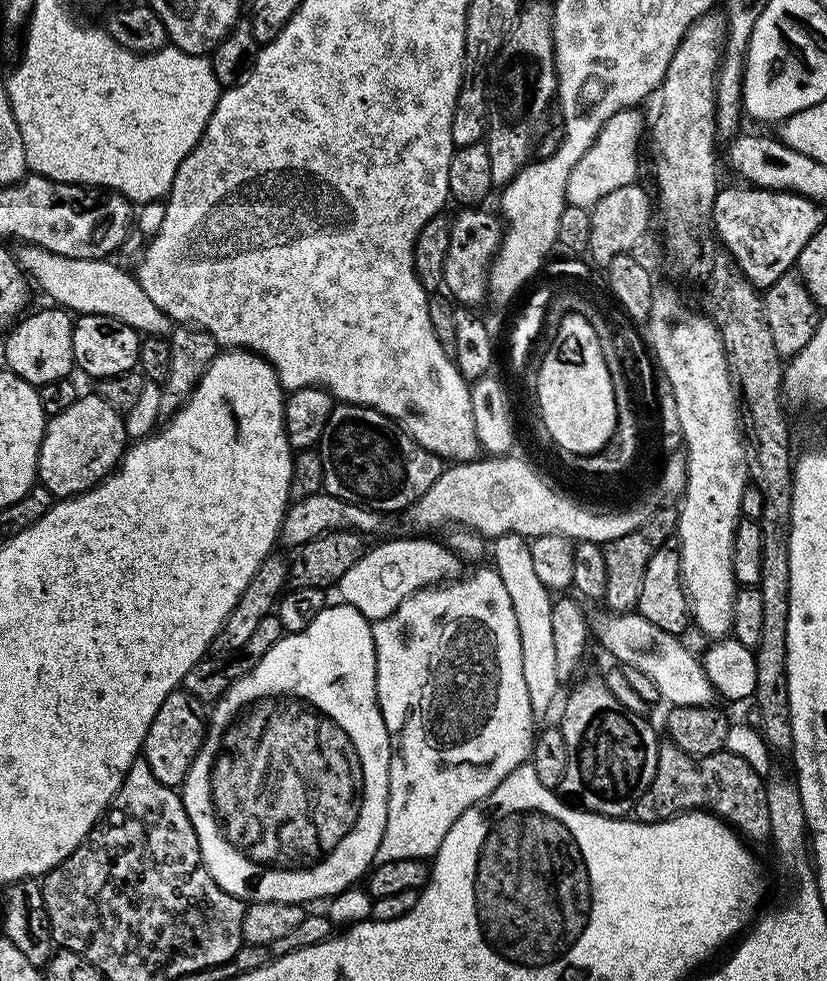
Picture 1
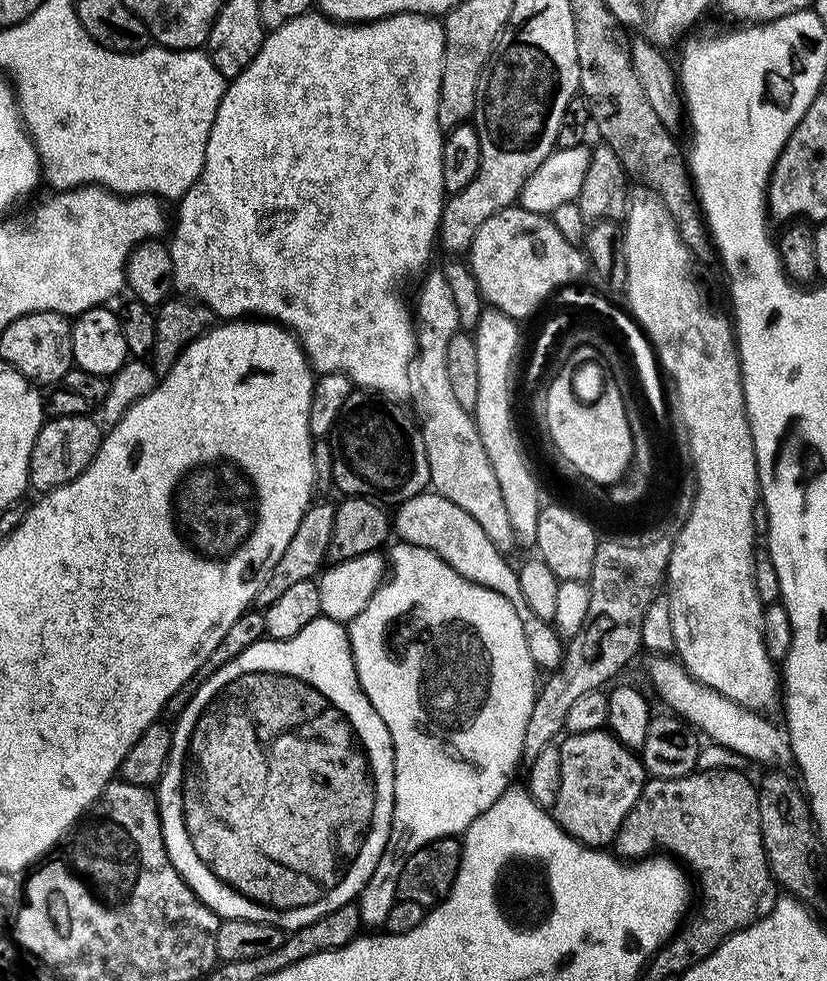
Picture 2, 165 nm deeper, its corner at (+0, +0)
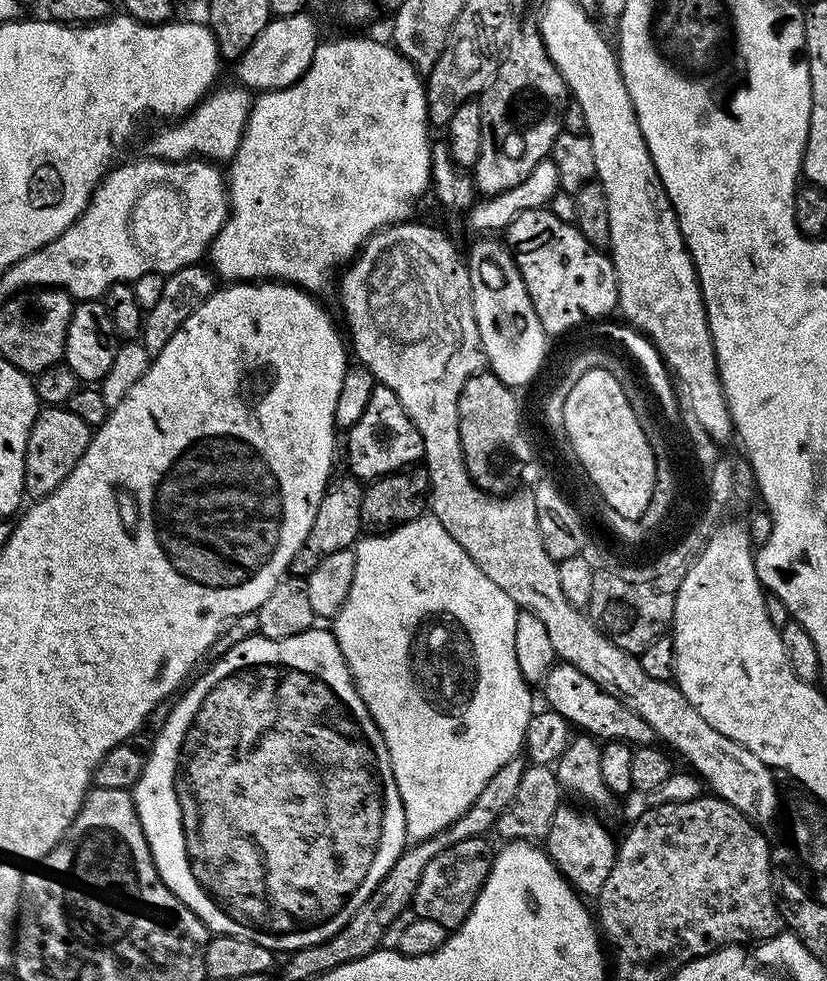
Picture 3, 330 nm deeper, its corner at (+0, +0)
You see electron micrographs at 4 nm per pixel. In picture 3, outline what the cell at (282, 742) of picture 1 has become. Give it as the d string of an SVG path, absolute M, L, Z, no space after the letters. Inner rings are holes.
M313 626L302 634L294 634L294 638L282 638L281 640L271 640L259 634L251 636L242 642L238 642L238 646L234 646L234 650L230 650L221 660L215 661L211 667L212 669L205 676L200 676L196 681L194 681L195 679L191 681L191 684L193 683L192 689L173 706L172 713L165 718L164 725L161 726L160 733L157 734L156 741L152 744L152 753L147 753L144 769L134 787L138 818L142 822L142 830L148 839L148 845L152 851L152 857L156 863L160 880L166 882L169 890L185 906L190 910L194 910L194 914L198 914L198 918L206 925L209 933L250 938L250 942L258 942L258 946L266 946L273 954L280 954L280 952L291 954L300 948L321 944L326 938L338 934L338 930L342 930L346 926L346 922L350 922L350 918L356 913L358 906L362 906L366 902L366 898L370 898L370 894L378 886L378 882L382 882L384 875L391 870L394 862L400 857L400 853L406 847L404 803L398 794L398 786L394 782L394 774L390 766L390 754L386 750L386 742L382 738L374 718L366 710L366 706L358 694L356 683L352 680L352 672L348 668L347 662L344 661L344 655L338 646L335 635L331 631L323 632L320 626Z

